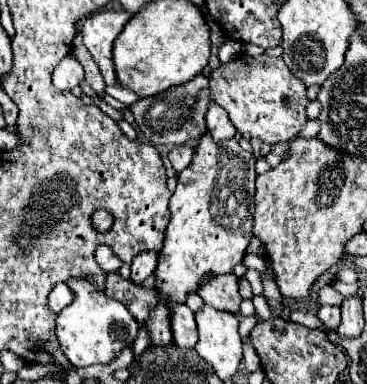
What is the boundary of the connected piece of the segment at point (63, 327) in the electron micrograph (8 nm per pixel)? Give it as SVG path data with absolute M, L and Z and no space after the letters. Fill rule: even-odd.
M67 280L67 284L75 292L75 300L57 316L57 338L61 342L63 354L75 368L91 364L111 364L123 352L123 348L133 346L141 328L139 322L135 322L125 304L107 298L91 282Z

